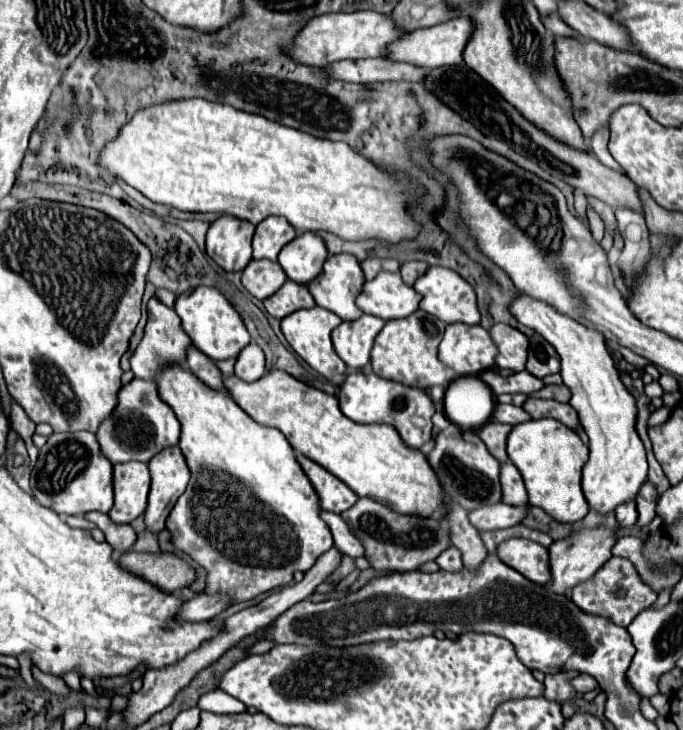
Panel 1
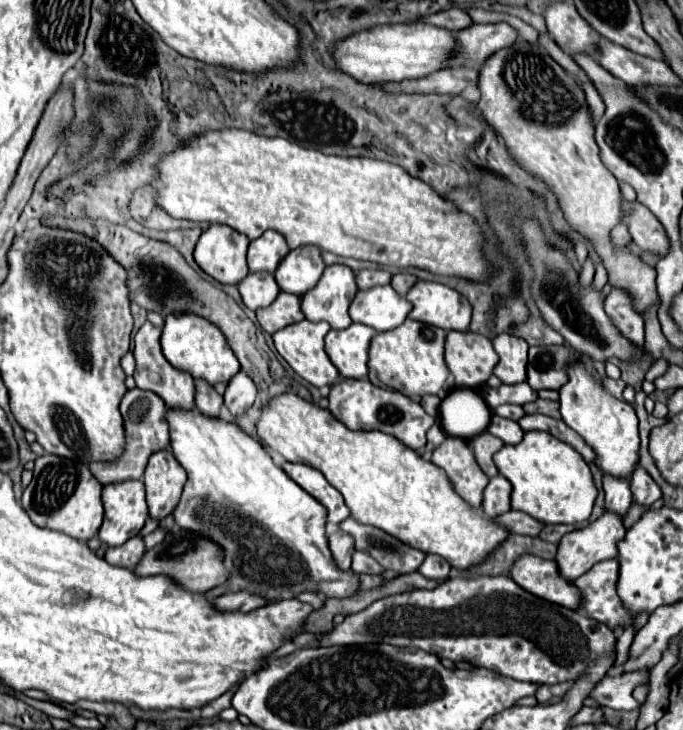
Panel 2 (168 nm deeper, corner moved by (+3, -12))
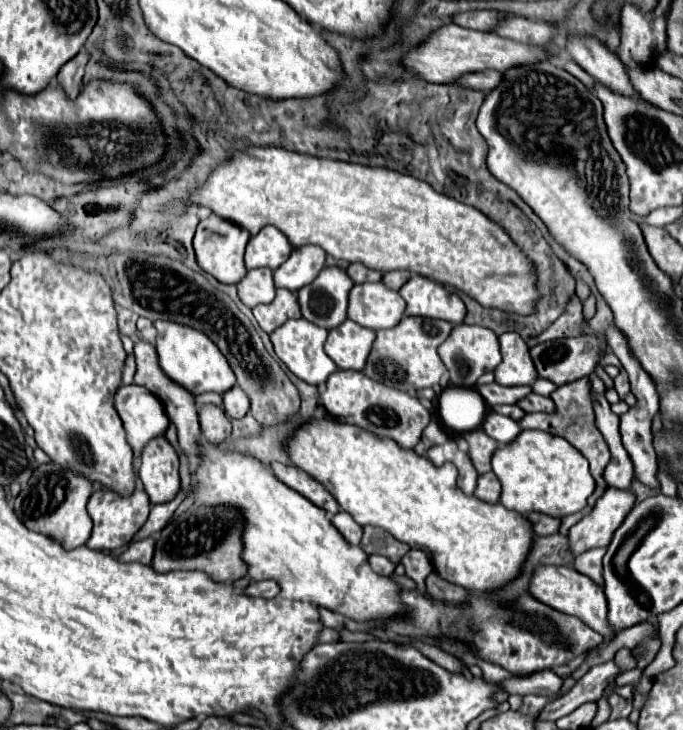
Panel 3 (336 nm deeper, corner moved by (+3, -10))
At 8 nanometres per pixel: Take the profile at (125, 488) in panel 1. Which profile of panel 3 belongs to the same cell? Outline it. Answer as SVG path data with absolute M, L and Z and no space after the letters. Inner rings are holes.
M136 488L132 496L118 496L116 492L110 490L94 490L88 500L88 514L94 526L86 546L92 550L118 550L126 546L148 520L148 512L150 512L150 500L142 488Z

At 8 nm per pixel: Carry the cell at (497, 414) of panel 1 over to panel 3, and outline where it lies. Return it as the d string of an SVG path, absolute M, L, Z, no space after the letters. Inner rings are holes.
M490 412L482 424L482 430L486 430L486 434L490 438L494 438L496 442L500 444L508 444L512 442L518 434L520 434L520 426L518 422L514 422L512 418L506 418L502 414L496 414L496 412Z

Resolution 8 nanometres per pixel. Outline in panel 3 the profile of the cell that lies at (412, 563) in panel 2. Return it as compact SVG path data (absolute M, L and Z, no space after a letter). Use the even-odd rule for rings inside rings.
M364 526L364 536L362 536L362 542L360 542L360 548L366 554L386 556L386 558L390 558L396 564L410 550L408 544L402 544L392 534L388 534L382 528L376 528L376 526Z

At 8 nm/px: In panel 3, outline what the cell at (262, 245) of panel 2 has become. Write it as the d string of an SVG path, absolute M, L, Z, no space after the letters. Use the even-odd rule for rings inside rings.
M266 226L256 236L252 236L246 246L246 268L252 270L266 266L276 270L288 260L292 250L294 248L290 246L288 238L278 228Z

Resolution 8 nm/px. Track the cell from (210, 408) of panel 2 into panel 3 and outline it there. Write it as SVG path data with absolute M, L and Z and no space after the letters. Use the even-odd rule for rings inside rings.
M202 406L200 412L200 428L202 428L202 436L208 444L222 444L230 432L232 432L232 426L230 426L230 420L228 416L224 414L222 408L216 408L216 406Z

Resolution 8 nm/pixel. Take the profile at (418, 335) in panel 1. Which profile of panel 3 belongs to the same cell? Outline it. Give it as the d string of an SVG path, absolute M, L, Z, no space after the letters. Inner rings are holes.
M404 316L394 328L376 330L376 340L364 366L364 374L376 382L404 390L408 394L416 394L422 388L436 386L440 382L440 376L446 372L438 356L438 346L450 336L452 328L454 326L446 320Z

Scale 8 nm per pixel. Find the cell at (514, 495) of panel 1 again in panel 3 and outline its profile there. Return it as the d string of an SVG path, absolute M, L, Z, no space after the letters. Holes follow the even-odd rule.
M494 472L482 474L478 478L478 486L474 490L474 496L480 498L480 500L484 500L484 502L492 502L492 504L500 500L500 482L498 482L498 478L496 478Z

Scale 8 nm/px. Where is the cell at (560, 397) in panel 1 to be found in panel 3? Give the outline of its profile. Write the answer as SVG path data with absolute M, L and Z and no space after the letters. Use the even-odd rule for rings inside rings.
M530 392L526 398L522 398L518 402L518 406L524 410L524 412L554 412L554 402L552 398L546 398L546 396L538 396L534 392Z

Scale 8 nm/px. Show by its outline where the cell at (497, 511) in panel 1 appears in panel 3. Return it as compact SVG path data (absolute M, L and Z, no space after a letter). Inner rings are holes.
M530 512L528 520L532 522L532 526L534 526L538 536L556 534L558 528L560 528L560 518L554 518L554 516L548 516L548 514L540 514L540 512Z

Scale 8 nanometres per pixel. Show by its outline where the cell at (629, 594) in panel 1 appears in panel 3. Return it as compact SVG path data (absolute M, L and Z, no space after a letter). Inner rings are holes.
M594 548L594 550L586 550L584 554L574 558L574 568L580 574L586 574L588 578L592 578L596 584L604 584L602 578L602 558L606 554L606 548Z

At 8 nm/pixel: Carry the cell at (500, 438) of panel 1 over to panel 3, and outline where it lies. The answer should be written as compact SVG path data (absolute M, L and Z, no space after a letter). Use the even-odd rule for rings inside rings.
M478 428L470 434L464 434L464 438L470 446L468 456L474 464L474 468L478 470L478 474L490 472L490 460L492 460L494 450L498 448L498 442L494 442L494 438L490 438L482 428Z

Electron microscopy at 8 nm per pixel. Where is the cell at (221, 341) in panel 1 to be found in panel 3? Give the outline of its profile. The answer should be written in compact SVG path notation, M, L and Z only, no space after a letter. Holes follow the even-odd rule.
M164 320L154 322L154 326L158 330L158 338L156 338L156 352L158 352L158 362L160 362L158 366L178 386L186 388L192 396L198 396L204 392L224 394L232 386L236 386L234 372L230 370L226 358L206 334L202 334L200 330L192 330L190 326L164 322Z

